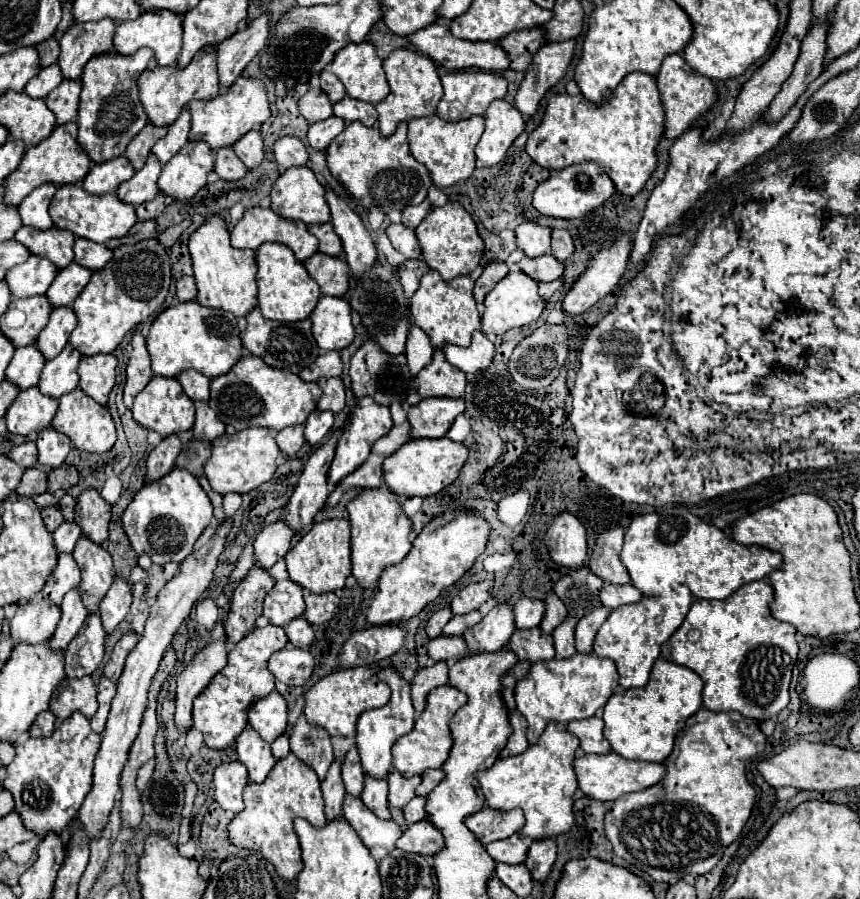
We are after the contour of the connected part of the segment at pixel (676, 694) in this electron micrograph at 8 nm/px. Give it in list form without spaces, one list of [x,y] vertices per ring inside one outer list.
[[[662,657],[656,659],[650,681],[638,689],[616,691],[604,705],[604,737],[612,749],[638,761],[664,763],[672,753],[678,731],[686,725],[686,719],[702,707],[702,679],[692,669],[674,665]]]

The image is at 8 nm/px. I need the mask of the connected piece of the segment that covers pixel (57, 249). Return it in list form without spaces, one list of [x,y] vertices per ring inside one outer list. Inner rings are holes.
[[[24,225],[16,231],[14,239],[26,245],[30,253],[48,257],[54,265],[58,265],[58,269],[64,269],[68,263],[72,263],[74,235],[70,235],[70,231],[62,231],[58,227],[40,231],[40,229]]]

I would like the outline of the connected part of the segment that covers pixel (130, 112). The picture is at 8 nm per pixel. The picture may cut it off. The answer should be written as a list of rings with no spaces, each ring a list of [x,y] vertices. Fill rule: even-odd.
[[[142,47],[134,55],[102,53],[86,63],[82,73],[82,95],[78,111],[78,143],[94,163],[124,155],[132,137],[148,123],[140,101],[138,75],[148,67],[152,59],[152,49]]]

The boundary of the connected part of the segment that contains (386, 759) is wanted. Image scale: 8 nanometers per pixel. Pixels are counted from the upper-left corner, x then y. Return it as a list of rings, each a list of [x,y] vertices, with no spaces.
[[[374,665],[374,669],[378,671],[376,677],[382,679],[392,695],[390,695],[390,703],[386,703],[384,707],[378,707],[378,709],[370,709],[370,711],[364,711],[358,719],[358,733],[356,733],[356,745],[358,745],[358,753],[360,753],[360,759],[362,759],[362,767],[364,767],[364,773],[368,775],[374,775],[374,777],[386,777],[388,771],[390,771],[390,761],[392,761],[392,745],[398,737],[406,735],[412,727],[414,727],[414,707],[412,707],[412,695],[410,695],[410,683],[398,673],[398,669],[394,669],[392,665]]]

